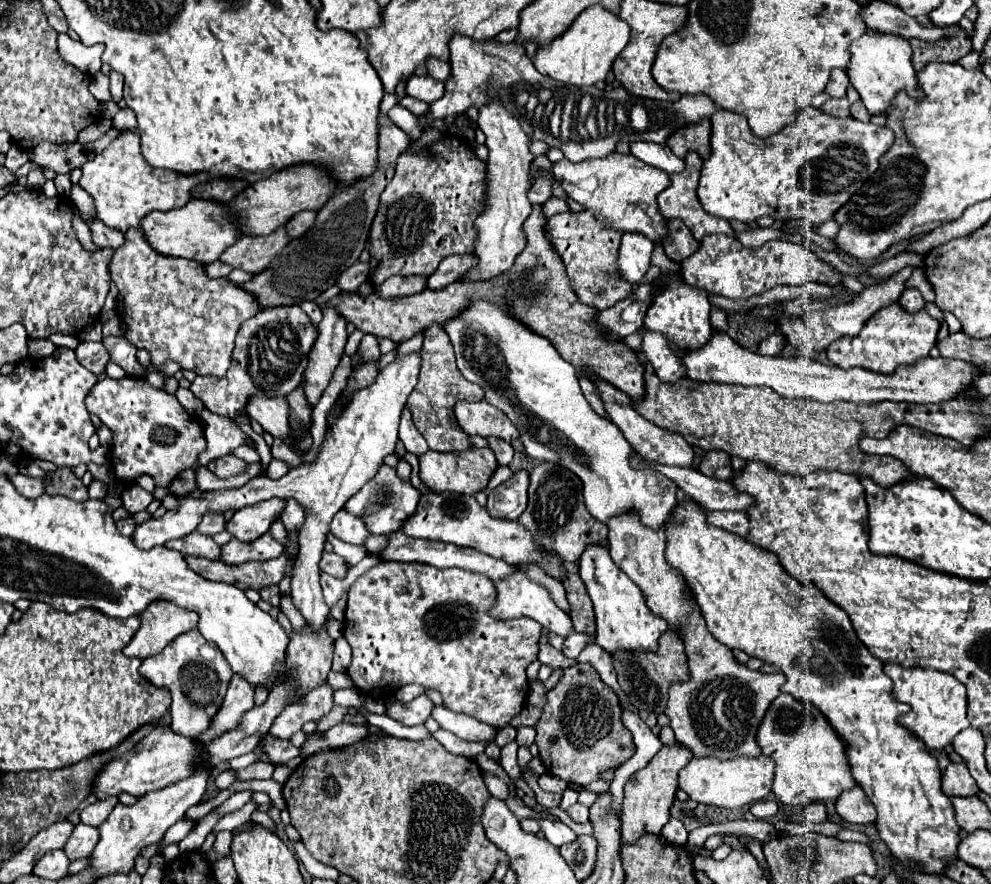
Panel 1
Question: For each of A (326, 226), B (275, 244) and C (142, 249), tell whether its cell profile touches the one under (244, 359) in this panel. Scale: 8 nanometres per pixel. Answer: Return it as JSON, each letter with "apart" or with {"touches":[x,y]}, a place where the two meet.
{"A":{"touches":[281,304]},"B":"apart","C":{"touches":[233,349]}}

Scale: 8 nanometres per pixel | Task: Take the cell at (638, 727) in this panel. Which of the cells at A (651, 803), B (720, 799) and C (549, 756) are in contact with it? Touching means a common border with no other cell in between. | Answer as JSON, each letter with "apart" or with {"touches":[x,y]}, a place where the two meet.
{"A":{"touches":[633,774]},"B":"apart","C":{"touches":[632,738]}}

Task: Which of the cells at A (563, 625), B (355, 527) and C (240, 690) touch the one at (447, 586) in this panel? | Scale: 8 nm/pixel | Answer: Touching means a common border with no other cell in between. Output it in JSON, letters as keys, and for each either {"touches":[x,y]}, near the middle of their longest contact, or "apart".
{"A":{"touches":[510,618]},"B":"apart","C":"apart"}

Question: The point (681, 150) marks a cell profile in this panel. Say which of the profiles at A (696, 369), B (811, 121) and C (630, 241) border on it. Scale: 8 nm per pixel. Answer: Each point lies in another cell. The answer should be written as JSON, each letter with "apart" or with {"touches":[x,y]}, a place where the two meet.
{"A":"apart","B":{"touches":[710,139]},"C":"apart"}

